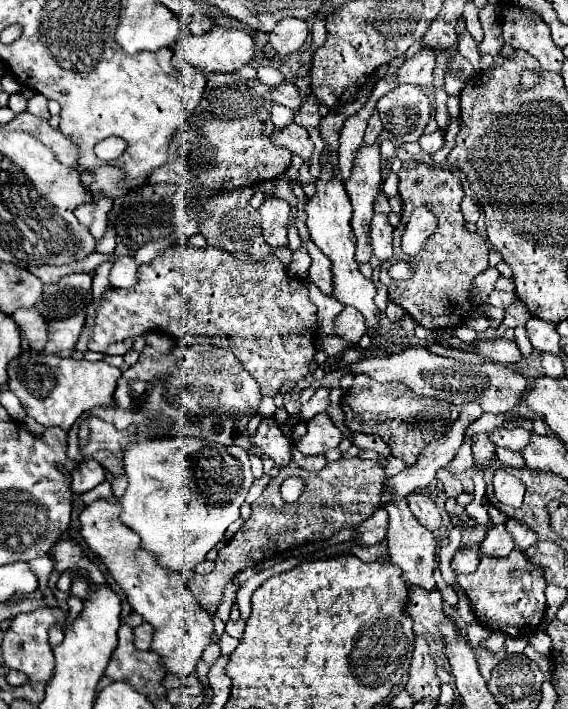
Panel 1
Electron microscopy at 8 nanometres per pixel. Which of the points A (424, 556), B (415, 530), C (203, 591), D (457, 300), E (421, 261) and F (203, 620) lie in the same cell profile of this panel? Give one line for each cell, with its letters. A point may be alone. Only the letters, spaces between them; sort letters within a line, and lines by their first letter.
A B
C
D E
F

